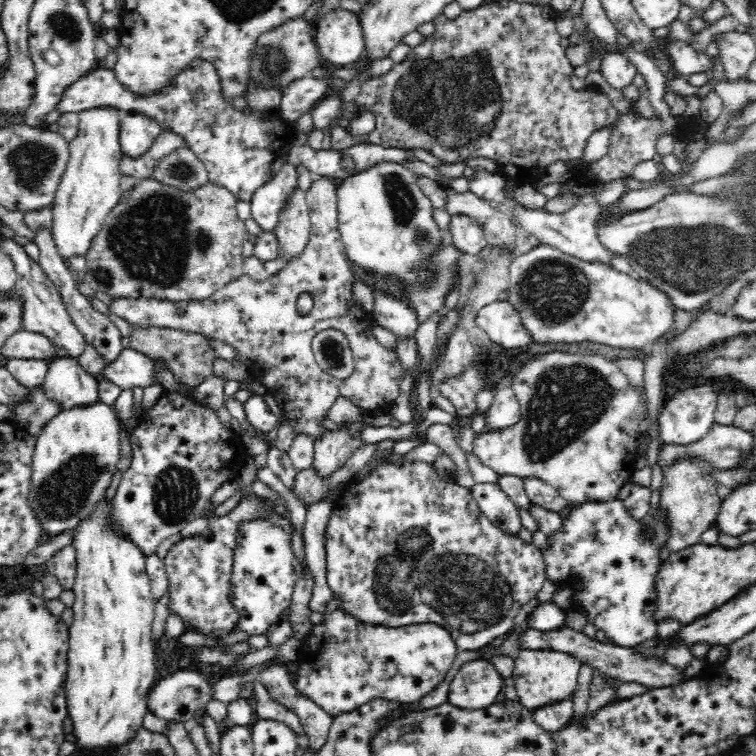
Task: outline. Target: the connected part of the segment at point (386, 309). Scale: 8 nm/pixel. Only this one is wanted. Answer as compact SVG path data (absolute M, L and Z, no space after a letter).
M374 291L373 294L375 305L372 316L378 325L393 332L403 342L415 338L420 325L410 306L385 292Z

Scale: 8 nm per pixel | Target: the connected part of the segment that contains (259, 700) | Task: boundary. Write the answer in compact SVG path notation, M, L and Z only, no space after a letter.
M256 687L252 697L257 719L277 720L290 727L290 730L298 736L303 733L302 723L298 715L284 707L282 703L276 702L270 694L264 692L261 687Z

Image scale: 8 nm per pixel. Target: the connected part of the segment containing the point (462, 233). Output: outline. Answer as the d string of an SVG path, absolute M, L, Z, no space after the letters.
M451 215L448 227L452 243L463 254L478 254L487 244L480 223L468 215Z

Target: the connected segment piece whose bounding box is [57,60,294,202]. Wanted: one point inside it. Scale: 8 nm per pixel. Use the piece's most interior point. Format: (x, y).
(238, 147)

